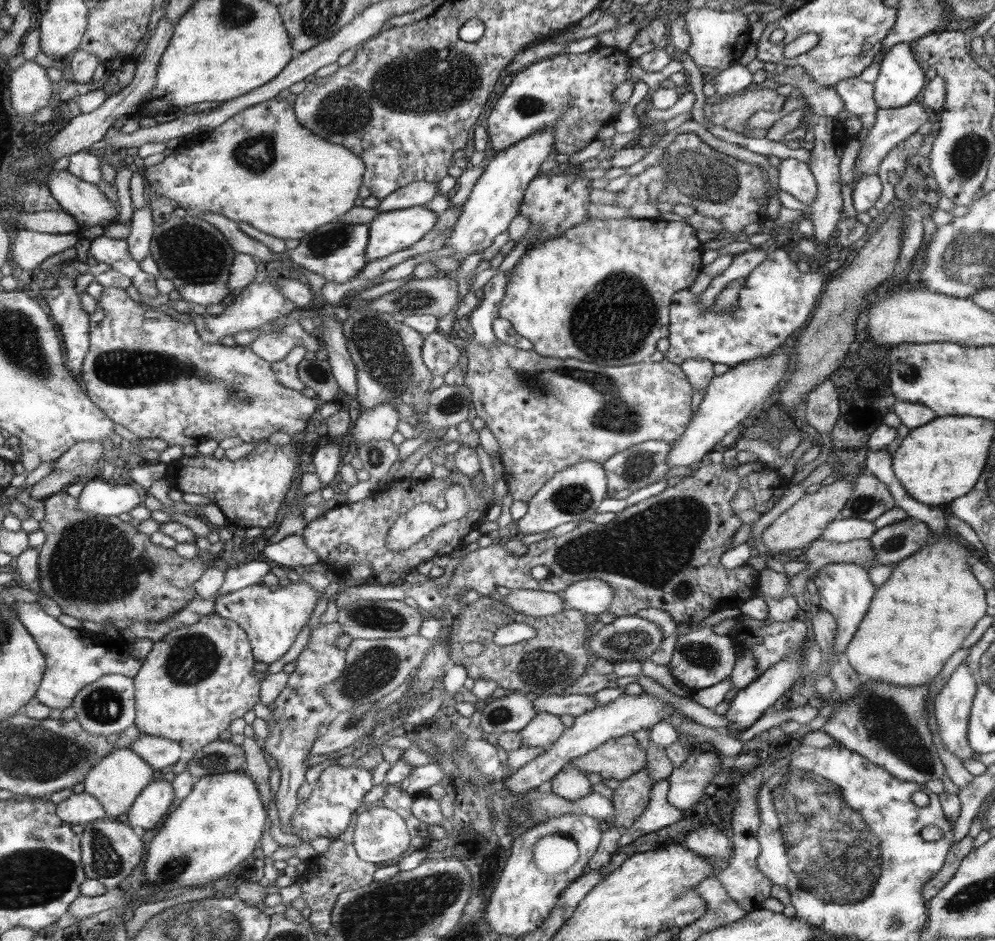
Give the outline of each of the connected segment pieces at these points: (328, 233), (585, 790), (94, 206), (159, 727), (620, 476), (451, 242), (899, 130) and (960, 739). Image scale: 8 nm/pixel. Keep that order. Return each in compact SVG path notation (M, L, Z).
M337 220L316 228L300 240L298 247L286 249L285 254L298 266L324 276L328 282L344 284L358 276L366 264L366 246L369 240L369 226L364 224L342 224Z
M570 764L552 778L551 785L554 794L570 800L584 798L593 792L588 774Z
M67 169L50 170L48 187L68 214L72 215L81 227L100 226L106 222L107 226L118 224L118 214L112 202L100 191L98 185L84 181L73 175Z
M215 612L209 615L204 615L198 619L198 622L192 625L182 625L182 627L176 627L172 631L168 632L168 635L164 636L162 641L155 642L150 649L150 653L143 659L144 666L138 671L138 674L133 678L135 686L135 710L136 719L135 724L140 733L168 738L174 742L181 744L181 747L186 750L187 754L193 754L196 751L202 749L202 747L209 745L214 740L220 738L220 734L224 730L228 730L230 722L236 720L236 718L242 718L248 710L253 710L254 704L258 702L258 690L261 690L261 684L258 682L258 678L254 678L252 674L252 664L254 664L254 658L252 658L252 642L249 640L249 635L246 634L246 630L242 629L242 626L234 622L234 619L224 618L222 615L217 615Z
M649 441L631 446L630 449L616 454L604 465L607 476L607 495L614 500L623 500L631 496L636 490L645 488L654 482L660 481L668 471L669 467L665 464L668 452L673 448L674 443L664 443L661 441Z
M548 128L532 134L508 150L497 151L491 155L482 175L463 203L451 234L444 241L444 248L454 250L452 255L454 260L458 262L466 260L475 251L488 248L498 234L508 231L508 224L520 213L521 205L524 204L525 192L529 188L530 181L542 174L540 165L553 153L555 153L554 132L552 128Z
M914 102L910 105L900 106L900 108L878 108L876 112L876 122L874 126L870 128L866 139L860 145L858 150L858 155L856 156L854 172L855 174L878 174L878 166L880 162L886 158L886 154L896 148L900 142L906 140L912 134L916 134L917 130L925 124L928 123L928 110L926 106L922 105L920 102Z
M962 662L950 675L950 679L948 679L940 691L938 691L936 697L934 697L933 718L936 719L936 724L938 724L940 740L942 740L942 744L944 744L960 762L978 759L978 755L970 748L967 739L968 718L976 693L977 682L974 680L972 672L968 670L968 664Z

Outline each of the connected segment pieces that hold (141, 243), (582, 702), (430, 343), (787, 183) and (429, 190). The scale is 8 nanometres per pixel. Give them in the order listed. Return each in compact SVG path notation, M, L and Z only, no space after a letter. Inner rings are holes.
M149 205L140 208L133 208L134 213L130 221L132 230L130 236L126 238L130 256L139 262L150 254L150 244L155 230L154 218Z
M553 694L553 695L542 695L534 698L534 708L539 712L548 712L550 714L557 715L570 715L573 717L580 716L593 710L597 705L598 701L594 697L585 694Z
M434 332L425 335L424 356L425 364L434 376L444 376L452 366L456 366L462 358L464 346L454 337Z
M784 159L778 167L778 186L804 204L818 196L817 179L808 163L798 159Z
M418 180L402 186L388 197L380 199L376 207L378 212L408 209L414 206L428 204L432 198L438 196L438 183Z

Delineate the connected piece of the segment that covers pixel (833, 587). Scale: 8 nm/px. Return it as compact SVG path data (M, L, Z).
M831 563L824 566L813 577L814 583L819 589L820 609L830 611L837 619L837 632L834 635L834 652L840 654L845 652L849 642L853 640L854 634L864 620L866 613L869 612L873 602L876 587L868 577L866 568L849 563Z

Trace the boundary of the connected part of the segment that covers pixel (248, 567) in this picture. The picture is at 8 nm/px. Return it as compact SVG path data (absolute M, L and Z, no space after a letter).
M266 562L242 563L238 566L224 567L225 580L223 586L218 590L217 594L232 594L234 591L242 588L260 585L266 574L270 573L272 565Z

